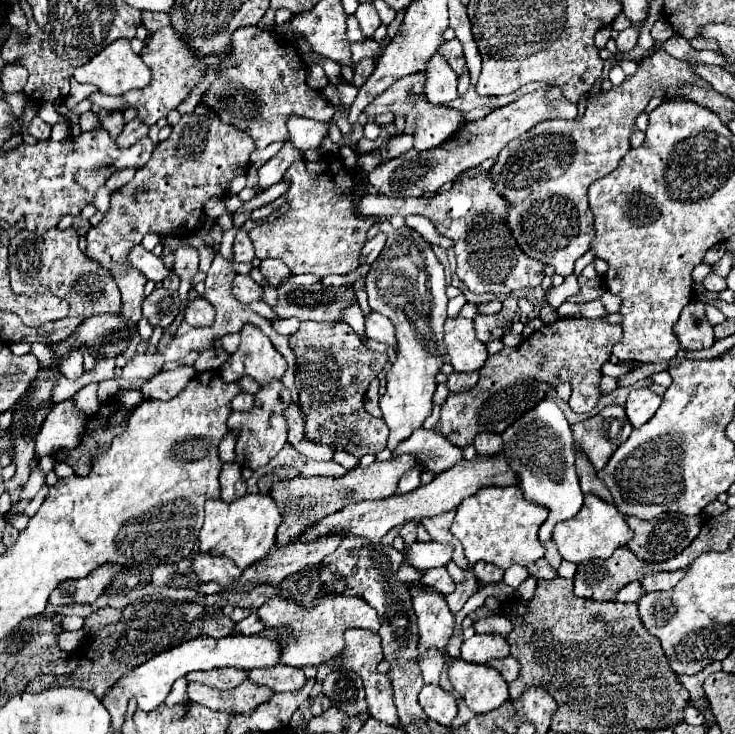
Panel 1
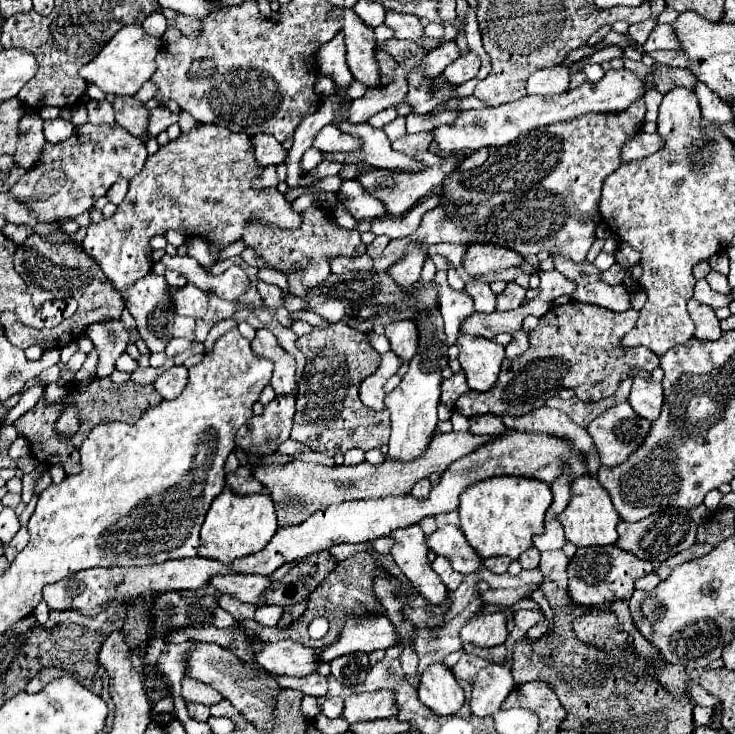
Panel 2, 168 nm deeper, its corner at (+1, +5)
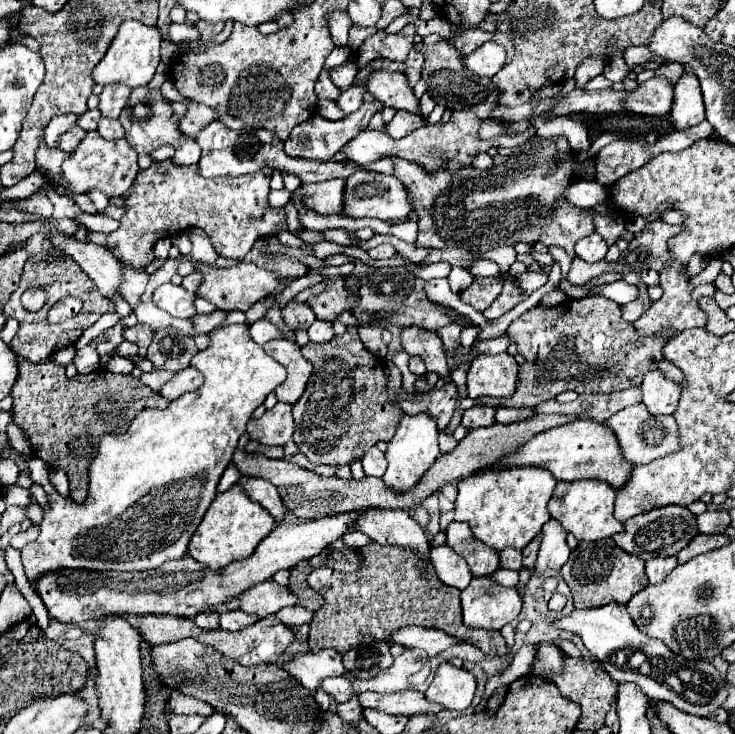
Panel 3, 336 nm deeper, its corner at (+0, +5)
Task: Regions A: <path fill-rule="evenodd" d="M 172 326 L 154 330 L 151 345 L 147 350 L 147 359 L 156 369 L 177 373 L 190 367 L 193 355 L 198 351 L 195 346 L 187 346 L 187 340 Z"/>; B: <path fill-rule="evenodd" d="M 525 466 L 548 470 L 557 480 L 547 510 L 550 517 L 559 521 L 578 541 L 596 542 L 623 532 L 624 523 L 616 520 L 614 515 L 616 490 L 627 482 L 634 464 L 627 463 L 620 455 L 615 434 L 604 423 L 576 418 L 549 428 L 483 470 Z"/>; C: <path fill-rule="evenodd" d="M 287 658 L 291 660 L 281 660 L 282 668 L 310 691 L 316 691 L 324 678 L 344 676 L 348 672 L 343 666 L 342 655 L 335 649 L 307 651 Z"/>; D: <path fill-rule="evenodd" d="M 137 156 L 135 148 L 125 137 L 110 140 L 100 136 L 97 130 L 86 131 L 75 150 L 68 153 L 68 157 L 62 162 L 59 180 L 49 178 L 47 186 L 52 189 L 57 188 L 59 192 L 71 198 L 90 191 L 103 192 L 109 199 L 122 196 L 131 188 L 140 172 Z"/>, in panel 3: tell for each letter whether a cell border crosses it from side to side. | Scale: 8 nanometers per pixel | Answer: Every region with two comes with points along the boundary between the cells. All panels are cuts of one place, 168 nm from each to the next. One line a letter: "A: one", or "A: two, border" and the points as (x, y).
A: one
B: two, border (557, 482), (581, 478), (596, 478), (605, 481), (615, 491)
C: one
D: one

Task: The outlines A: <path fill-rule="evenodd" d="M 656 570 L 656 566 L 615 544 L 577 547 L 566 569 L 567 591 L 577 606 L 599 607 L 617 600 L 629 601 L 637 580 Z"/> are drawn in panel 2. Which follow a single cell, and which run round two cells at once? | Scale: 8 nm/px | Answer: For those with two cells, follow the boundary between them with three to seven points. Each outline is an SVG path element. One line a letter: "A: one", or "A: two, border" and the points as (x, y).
A: one

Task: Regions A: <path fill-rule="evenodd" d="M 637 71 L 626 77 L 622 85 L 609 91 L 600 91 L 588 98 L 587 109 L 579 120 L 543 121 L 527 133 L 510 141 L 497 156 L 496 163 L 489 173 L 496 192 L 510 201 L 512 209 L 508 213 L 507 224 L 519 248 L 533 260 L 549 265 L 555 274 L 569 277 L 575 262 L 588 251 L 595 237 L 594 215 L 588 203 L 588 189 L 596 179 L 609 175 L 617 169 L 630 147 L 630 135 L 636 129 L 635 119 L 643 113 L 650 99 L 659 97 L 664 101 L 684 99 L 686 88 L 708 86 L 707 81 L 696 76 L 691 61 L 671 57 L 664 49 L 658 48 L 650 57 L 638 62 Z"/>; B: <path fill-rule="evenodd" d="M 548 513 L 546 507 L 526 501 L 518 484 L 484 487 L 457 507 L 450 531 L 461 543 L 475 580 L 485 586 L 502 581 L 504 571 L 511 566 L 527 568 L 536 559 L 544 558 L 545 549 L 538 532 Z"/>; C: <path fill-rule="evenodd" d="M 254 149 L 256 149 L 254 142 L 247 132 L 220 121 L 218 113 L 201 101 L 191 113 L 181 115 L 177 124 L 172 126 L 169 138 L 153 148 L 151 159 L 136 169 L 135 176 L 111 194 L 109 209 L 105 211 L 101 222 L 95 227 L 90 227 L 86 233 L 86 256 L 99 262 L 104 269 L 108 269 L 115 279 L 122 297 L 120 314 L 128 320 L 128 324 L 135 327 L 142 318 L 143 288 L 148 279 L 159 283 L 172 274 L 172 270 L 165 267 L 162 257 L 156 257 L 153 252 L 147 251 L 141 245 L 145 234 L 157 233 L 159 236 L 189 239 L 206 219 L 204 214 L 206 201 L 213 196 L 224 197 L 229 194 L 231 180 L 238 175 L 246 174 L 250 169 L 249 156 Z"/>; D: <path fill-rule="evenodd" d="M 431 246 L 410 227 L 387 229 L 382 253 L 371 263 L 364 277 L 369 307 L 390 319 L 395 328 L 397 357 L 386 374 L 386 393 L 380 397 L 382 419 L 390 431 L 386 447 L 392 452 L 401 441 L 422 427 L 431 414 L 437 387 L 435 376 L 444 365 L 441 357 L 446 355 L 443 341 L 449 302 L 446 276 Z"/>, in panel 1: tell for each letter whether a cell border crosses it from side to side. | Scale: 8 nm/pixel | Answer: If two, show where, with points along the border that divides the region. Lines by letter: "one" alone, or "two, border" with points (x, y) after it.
A: one
B: two, border (471, 565), (478, 560), (483, 560), (495, 564), (503, 572)
C: two, border (140, 243), (135, 244), (127, 252), (126, 256), (128, 261), (147, 280)
D: one

